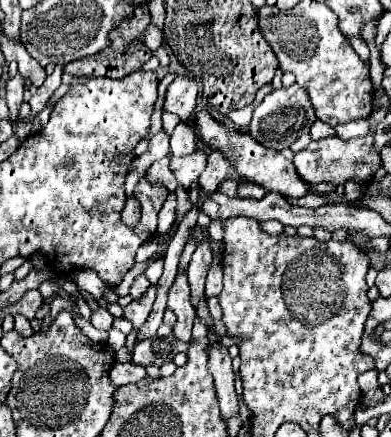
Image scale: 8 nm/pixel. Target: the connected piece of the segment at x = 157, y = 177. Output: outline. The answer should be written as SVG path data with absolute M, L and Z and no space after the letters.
M165 157L165 159L157 161L157 163L153 163L153 165L149 167L149 171L147 171L147 181L149 181L149 183L159 183L159 185L167 187L169 193L173 193L175 187L177 187L177 181L175 181L173 173L169 171L169 159L171 159L171 157Z

